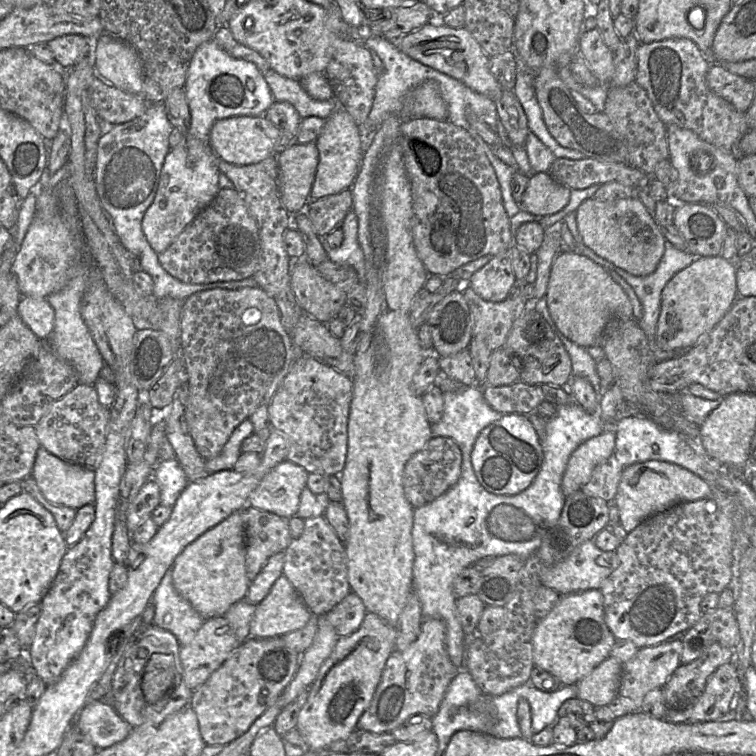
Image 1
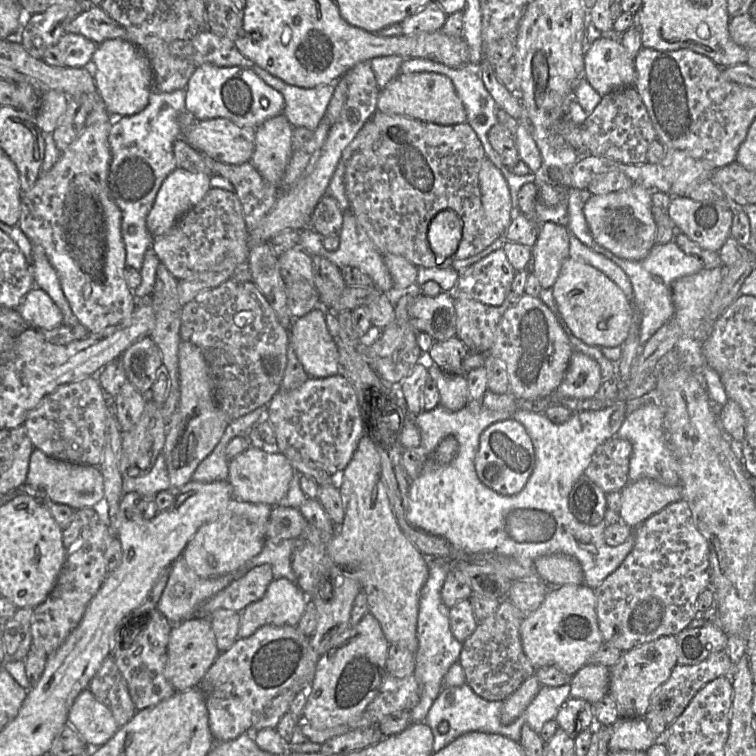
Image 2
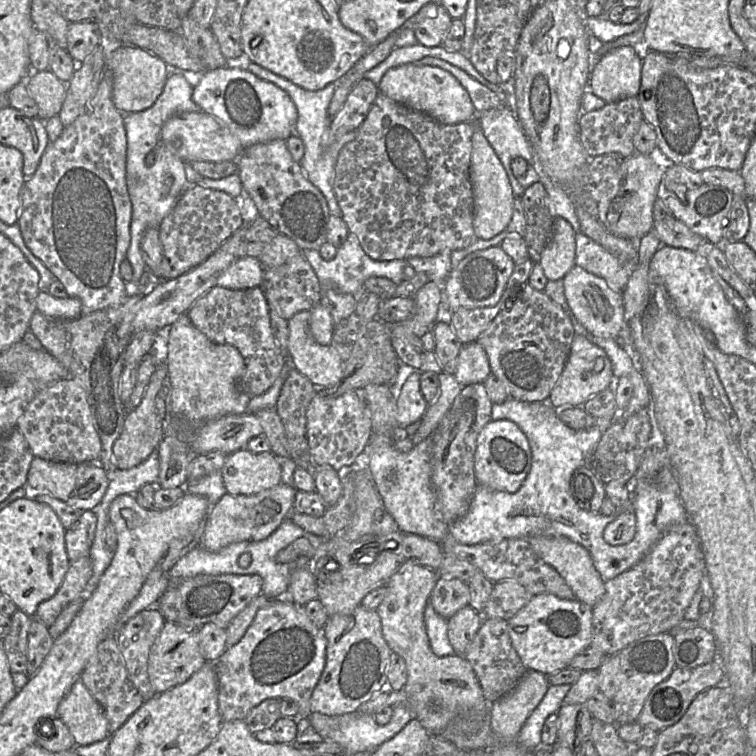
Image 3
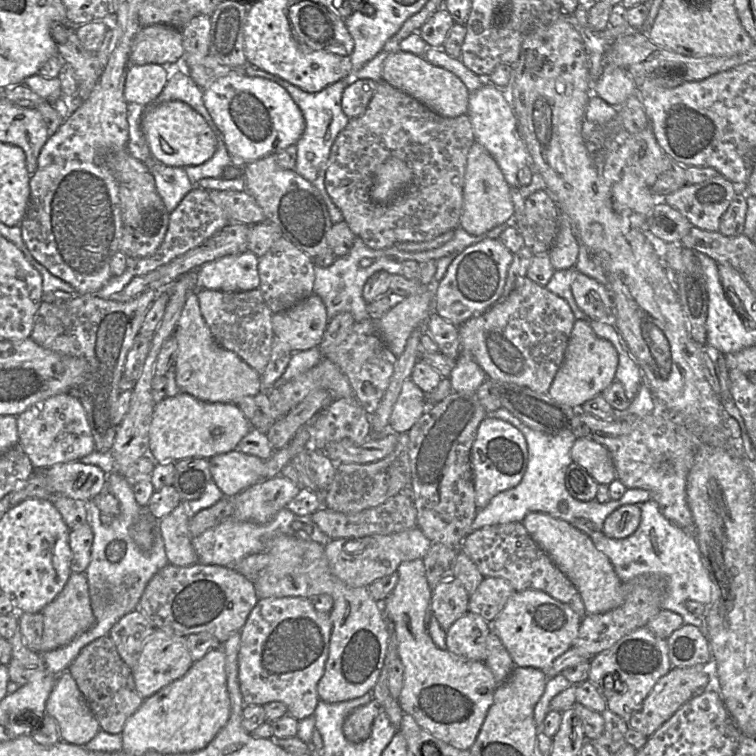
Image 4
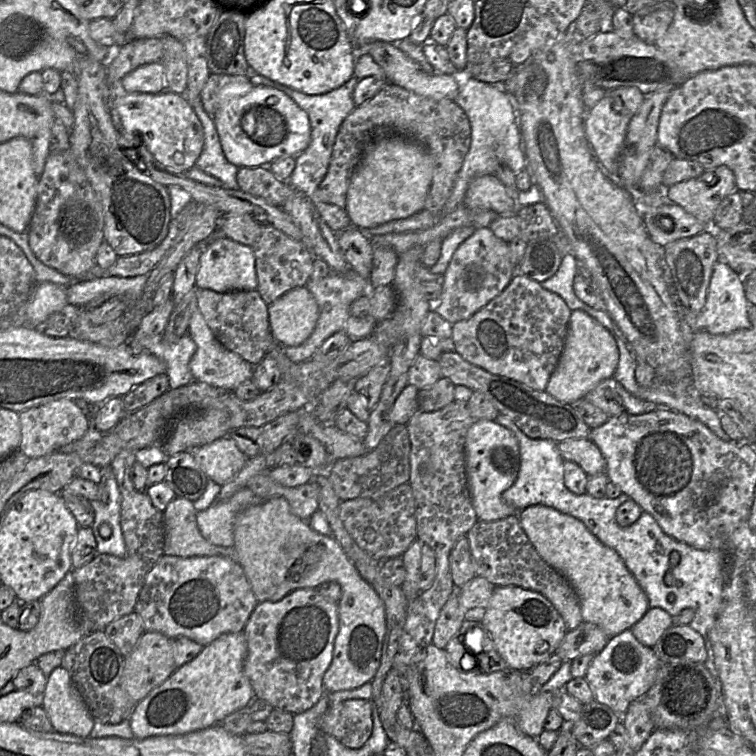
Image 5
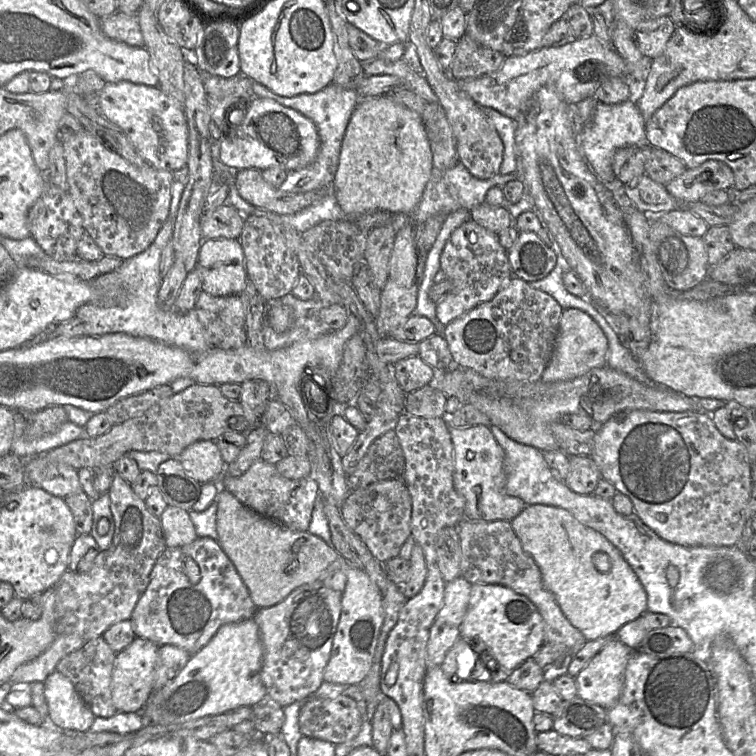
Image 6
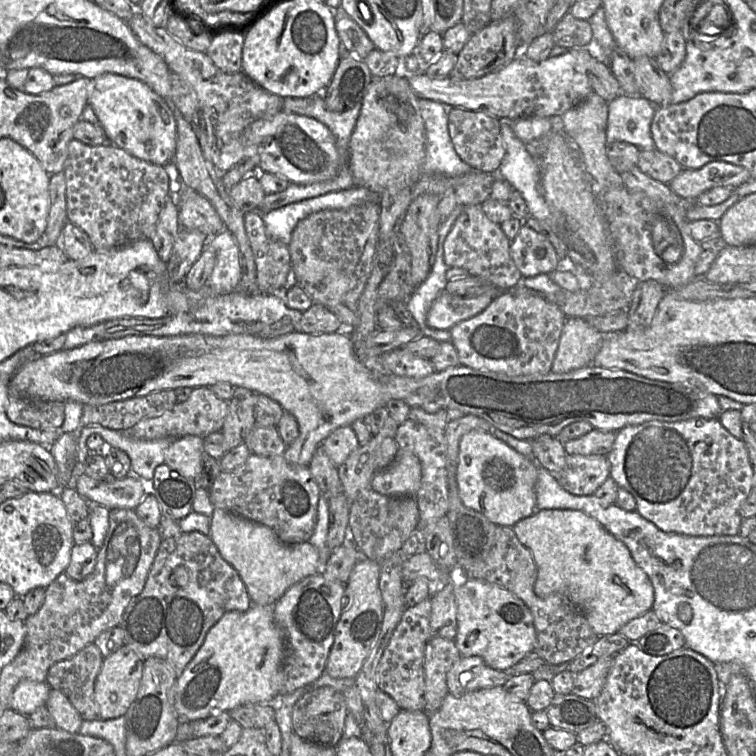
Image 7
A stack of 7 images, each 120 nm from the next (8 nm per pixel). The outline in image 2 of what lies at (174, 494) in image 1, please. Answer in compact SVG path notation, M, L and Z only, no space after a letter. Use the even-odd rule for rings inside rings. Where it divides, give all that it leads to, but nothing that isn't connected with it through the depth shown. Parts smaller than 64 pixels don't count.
M160 454L151 471L141 477L122 480L123 492L137 492L144 499L154 499L161 491L171 490L170 478L163 454Z

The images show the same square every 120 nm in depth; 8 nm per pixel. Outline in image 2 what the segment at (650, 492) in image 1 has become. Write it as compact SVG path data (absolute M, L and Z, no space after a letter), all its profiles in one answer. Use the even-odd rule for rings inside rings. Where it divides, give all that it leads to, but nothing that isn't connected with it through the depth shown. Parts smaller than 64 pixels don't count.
M650 478L629 482L620 493L618 513L621 521L632 529L669 504L682 499L680 484L668 486Z

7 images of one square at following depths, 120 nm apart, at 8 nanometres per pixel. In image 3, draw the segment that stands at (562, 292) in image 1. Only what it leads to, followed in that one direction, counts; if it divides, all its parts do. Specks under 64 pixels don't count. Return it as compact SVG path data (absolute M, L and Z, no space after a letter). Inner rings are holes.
M578 265L564 276L563 282L566 300L584 328L596 337L617 339L625 327L623 293L613 289L605 279Z

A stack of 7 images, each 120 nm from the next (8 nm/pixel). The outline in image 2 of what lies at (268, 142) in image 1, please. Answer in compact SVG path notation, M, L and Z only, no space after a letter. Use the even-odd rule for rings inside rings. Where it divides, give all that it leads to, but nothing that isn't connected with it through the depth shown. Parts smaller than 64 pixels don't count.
M226 118L196 120L183 137L194 149L203 156L208 156L227 164L249 162L255 149L256 128L239 126Z

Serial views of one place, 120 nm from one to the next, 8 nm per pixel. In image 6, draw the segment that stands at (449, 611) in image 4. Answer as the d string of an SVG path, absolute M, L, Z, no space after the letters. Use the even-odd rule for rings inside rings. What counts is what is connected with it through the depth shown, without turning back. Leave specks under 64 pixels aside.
M435 620L427 642L428 667L441 667L447 652L460 637L459 627Z

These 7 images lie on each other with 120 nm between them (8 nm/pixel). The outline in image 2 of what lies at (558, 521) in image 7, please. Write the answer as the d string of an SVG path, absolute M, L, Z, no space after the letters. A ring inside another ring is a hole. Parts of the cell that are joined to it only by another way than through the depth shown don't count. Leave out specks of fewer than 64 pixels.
M566 554L540 556L534 560L540 579L551 587L584 585L583 570L578 560Z

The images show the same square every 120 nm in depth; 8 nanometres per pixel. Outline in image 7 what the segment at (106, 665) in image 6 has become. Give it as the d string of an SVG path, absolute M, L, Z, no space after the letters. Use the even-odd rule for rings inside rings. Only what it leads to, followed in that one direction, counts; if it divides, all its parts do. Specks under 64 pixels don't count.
M92 643L74 656L56 662L48 670L46 683L61 691L84 721L100 718L94 685L103 661L99 648Z

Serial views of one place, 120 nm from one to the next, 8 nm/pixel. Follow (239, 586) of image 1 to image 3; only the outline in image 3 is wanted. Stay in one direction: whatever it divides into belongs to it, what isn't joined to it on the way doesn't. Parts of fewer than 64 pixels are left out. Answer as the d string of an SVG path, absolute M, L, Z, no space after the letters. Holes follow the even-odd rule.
M280 483L275 487L251 495L224 494L212 505L203 528L200 546L216 552L241 541L262 541L270 536L293 512L297 489Z

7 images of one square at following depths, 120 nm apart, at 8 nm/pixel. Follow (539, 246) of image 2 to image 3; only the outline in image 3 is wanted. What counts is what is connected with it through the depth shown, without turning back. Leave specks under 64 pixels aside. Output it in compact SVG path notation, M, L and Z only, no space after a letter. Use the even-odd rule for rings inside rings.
M555 218L552 237L539 260L548 280L563 279L576 265L576 233L568 220Z

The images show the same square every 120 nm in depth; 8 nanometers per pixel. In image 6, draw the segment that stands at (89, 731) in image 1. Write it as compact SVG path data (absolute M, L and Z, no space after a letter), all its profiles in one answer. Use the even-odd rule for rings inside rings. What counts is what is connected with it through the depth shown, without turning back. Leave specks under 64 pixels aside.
M54 670L43 683L49 722L62 729L88 731L95 716L72 682Z

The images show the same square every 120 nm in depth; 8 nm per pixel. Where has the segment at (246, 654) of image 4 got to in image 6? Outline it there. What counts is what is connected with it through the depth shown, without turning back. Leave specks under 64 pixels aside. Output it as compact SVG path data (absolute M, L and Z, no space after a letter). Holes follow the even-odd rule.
M317 580L297 587L283 601L272 607L256 610L253 619L258 625L263 645L261 680L266 688L267 701L284 708L320 687L340 619L341 596L342 593L325 587L321 580Z

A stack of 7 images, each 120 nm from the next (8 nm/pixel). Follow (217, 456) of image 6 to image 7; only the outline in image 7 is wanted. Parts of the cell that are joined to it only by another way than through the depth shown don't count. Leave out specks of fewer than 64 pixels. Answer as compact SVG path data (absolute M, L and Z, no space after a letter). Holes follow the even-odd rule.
M186 435L172 439L164 463L181 476L194 479L202 471L204 453L204 437Z

